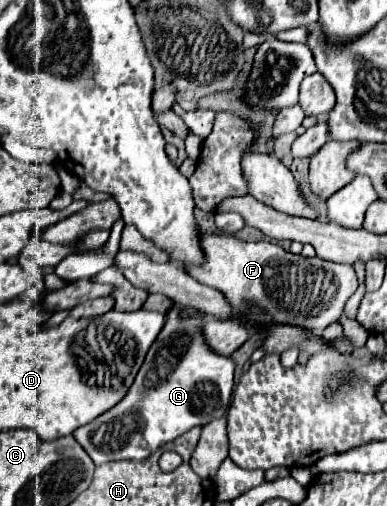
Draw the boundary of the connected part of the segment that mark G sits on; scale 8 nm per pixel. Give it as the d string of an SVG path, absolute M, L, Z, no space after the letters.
M174 305L154 345L148 349L130 393L114 409L74 431L76 441L94 465L122 459L142 461L162 443L174 441L192 427L226 415L234 389L234 361L208 347L202 325L202 317L182 317L178 305Z

